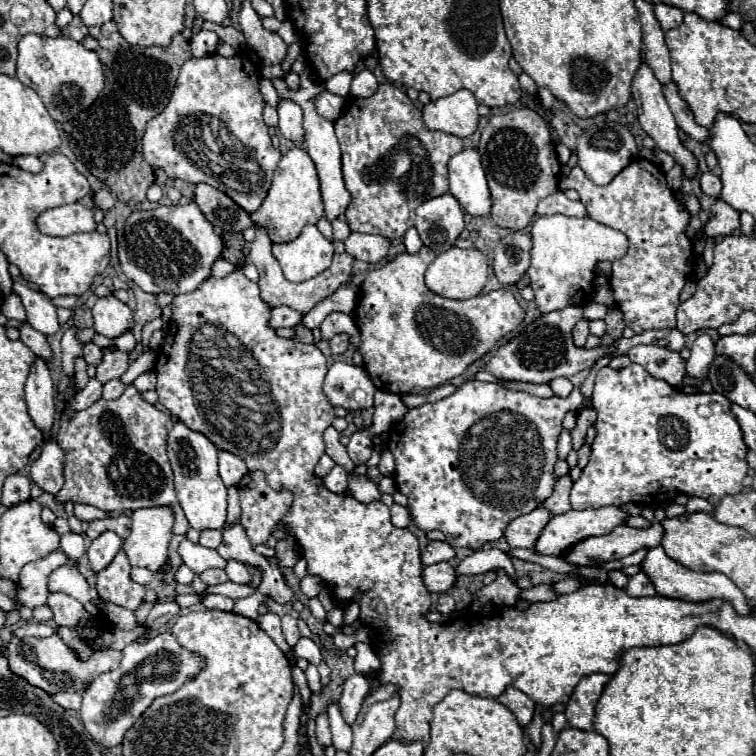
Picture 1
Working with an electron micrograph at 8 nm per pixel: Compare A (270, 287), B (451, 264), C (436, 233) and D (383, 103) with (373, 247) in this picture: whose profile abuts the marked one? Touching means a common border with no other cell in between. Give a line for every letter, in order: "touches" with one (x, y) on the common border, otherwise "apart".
A: touches (350, 255)
B: apart
C: apart
D: touches (372, 233)

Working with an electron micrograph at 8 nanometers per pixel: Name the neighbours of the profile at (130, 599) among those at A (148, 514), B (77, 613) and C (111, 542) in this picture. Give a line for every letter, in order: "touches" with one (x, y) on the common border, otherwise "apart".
A: touches (127, 557)
B: apart
C: touches (109, 562)

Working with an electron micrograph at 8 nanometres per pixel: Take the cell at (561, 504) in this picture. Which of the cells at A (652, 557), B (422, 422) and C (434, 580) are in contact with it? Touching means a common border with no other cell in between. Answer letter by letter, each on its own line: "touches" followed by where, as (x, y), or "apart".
A: apart
B: touches (551, 492)
C: apart

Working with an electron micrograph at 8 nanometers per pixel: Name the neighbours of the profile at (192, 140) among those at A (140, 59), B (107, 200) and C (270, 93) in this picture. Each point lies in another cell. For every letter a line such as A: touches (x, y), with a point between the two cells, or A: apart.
A: touches (159, 113)
B: apart
C: touches (261, 91)

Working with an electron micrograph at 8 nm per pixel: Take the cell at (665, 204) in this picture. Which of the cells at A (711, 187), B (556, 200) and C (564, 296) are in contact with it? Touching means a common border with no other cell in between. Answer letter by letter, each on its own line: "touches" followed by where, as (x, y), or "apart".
A: apart
B: touches (583, 205)
C: touches (613, 229)

